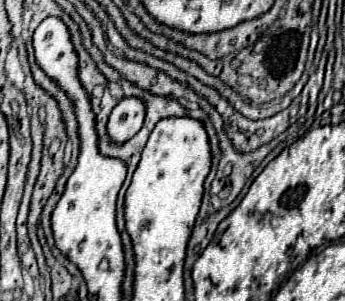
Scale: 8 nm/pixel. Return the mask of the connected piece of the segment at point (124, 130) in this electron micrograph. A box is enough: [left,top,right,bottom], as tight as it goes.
[108,98,144,144]

